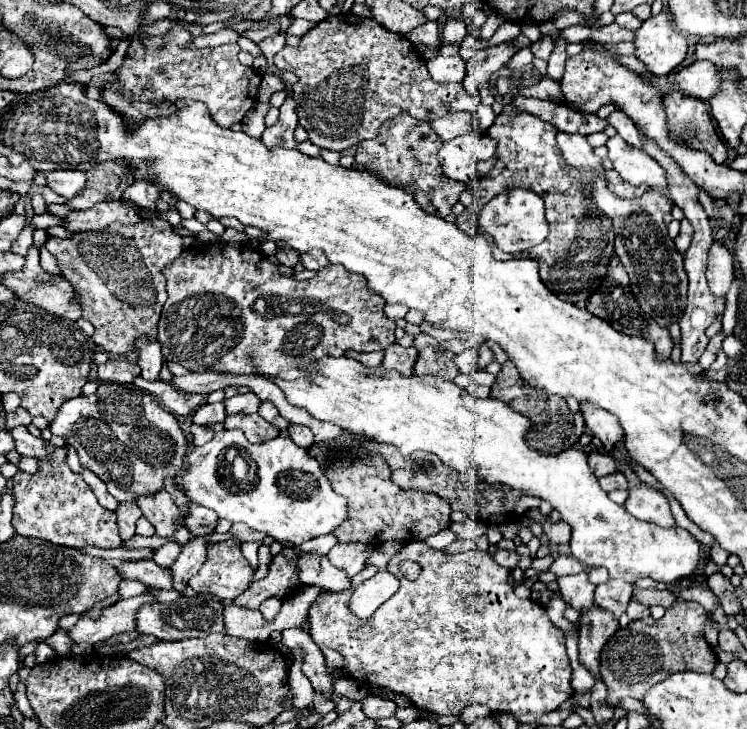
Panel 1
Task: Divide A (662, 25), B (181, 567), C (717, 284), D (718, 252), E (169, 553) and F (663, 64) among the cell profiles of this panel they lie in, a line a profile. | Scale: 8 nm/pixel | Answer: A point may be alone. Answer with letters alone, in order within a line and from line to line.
A F
B
C D
E

